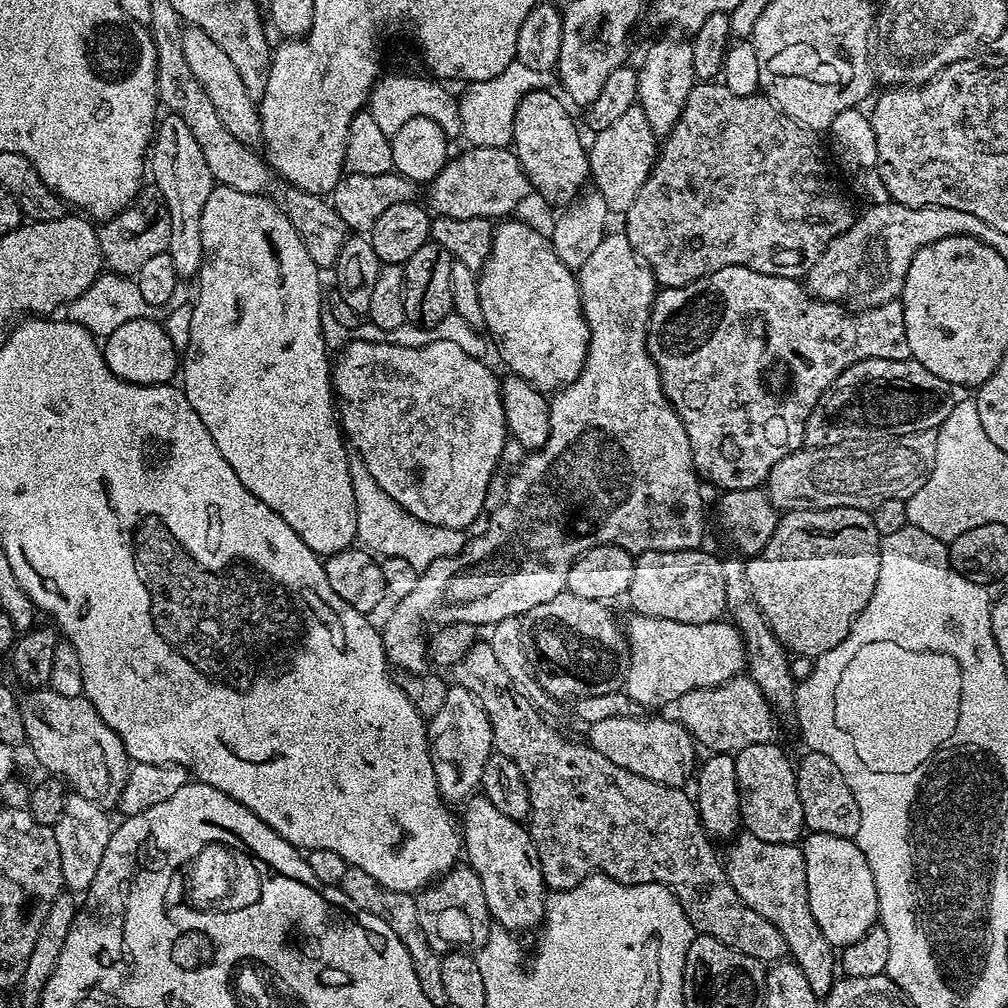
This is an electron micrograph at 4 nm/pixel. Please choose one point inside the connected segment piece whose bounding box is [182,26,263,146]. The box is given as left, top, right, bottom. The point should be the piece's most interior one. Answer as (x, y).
(240, 114)

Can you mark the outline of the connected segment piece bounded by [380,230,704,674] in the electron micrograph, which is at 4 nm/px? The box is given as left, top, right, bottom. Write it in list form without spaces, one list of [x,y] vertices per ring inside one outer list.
[[[616,230],[605,235],[602,242],[594,249],[594,254],[586,258],[586,262],[578,270],[578,283],[580,286],[580,305],[584,311],[584,321],[588,323],[588,356],[584,360],[584,369],[578,374],[574,382],[565,384],[551,397],[550,400],[550,434],[546,438],[546,446],[529,451],[519,464],[515,465],[512,477],[508,480],[508,501],[500,504],[492,512],[488,525],[481,536],[472,536],[467,541],[464,549],[453,556],[444,556],[430,562],[420,572],[418,586],[414,591],[406,594],[406,598],[395,601],[391,606],[392,613],[385,622],[380,638],[384,643],[384,653],[388,655],[389,665],[393,669],[401,668],[404,674],[420,674],[429,667],[428,641],[430,630],[444,628],[454,622],[466,622],[477,626],[491,626],[497,624],[502,618],[511,616],[523,617],[525,612],[534,610],[534,606],[542,606],[542,602],[550,602],[559,592],[568,587],[568,571],[570,566],[586,550],[590,550],[599,544],[613,544],[622,550],[633,554],[642,552],[690,552],[701,547],[704,540],[704,500],[700,497],[701,477],[696,474],[696,467],[692,464],[692,451],[690,450],[690,438],[686,434],[686,426],[678,418],[678,414],[672,409],[671,402],[666,398],[662,390],[662,382],[658,374],[658,366],[648,353],[648,319],[652,303],[656,301],[658,285],[648,265],[637,256],[630,246],[628,237],[623,231]]]

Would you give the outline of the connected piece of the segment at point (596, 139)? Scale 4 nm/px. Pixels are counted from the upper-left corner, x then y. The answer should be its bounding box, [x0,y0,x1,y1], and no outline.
[587,103,658,214]

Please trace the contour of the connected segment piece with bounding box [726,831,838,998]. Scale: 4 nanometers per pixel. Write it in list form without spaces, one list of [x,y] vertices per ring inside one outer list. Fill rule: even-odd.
[[[741,831],[727,845],[727,848],[728,883],[734,886],[738,898],[742,898],[742,902],[746,902],[746,906],[750,906],[750,910],[762,914],[762,918],[766,918],[766,922],[770,922],[779,930],[784,939],[785,949],[790,953],[791,959],[800,967],[802,974],[806,974],[806,982],[810,982],[810,990],[814,990],[817,998],[827,996],[838,979],[838,952],[830,942],[826,942],[826,934],[822,934],[822,930],[818,930],[818,922],[814,922],[814,914],[810,914],[803,847],[799,843],[762,842],[762,838],[754,838],[754,834]]]

